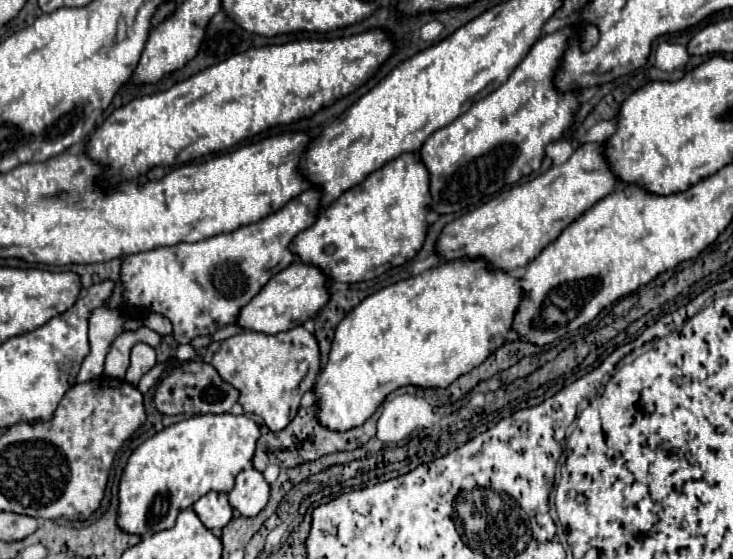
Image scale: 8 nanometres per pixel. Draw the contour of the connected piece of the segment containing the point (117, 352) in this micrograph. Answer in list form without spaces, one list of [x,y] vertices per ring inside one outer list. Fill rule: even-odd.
[[[147,326],[139,328],[137,332],[121,332],[115,342],[111,344],[111,350],[105,360],[105,374],[111,378],[123,380],[123,374],[127,372],[127,362],[129,362],[129,350],[133,348],[135,342],[151,342],[155,344],[155,332],[149,330]]]

